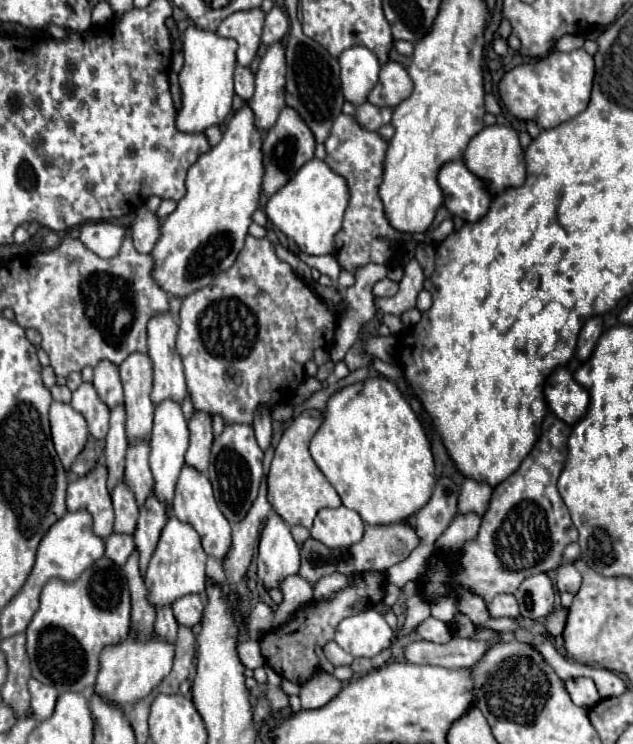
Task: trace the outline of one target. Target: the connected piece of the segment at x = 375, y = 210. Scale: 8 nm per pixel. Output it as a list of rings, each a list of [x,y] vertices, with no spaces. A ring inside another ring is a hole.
[[[339,114],[333,122],[331,134],[327,138],[327,156],[325,164],[339,176],[345,178],[349,186],[349,206],[345,210],[345,220],[341,232],[335,236],[335,258],[341,268],[355,272],[359,266],[365,266],[369,262],[375,264],[399,264],[395,260],[393,246],[395,242],[405,242],[411,236],[401,234],[389,226],[389,220],[385,218],[381,198],[377,194],[377,186],[381,184],[383,174],[383,158],[385,158],[385,146],[387,142],[379,138],[377,132],[363,130],[353,116]]]

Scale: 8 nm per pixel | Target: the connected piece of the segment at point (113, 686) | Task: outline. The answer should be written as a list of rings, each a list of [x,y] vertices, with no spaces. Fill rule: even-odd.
[[[133,634],[117,646],[107,646],[99,656],[99,674],[95,682],[95,694],[113,706],[133,706],[151,694],[159,682],[169,674],[173,664],[173,646],[161,642],[155,634],[149,642],[137,642]]]

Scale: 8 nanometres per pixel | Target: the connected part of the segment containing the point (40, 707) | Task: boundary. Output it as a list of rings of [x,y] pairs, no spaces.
[[[31,678],[29,680],[29,694],[31,694],[33,718],[39,720],[39,722],[47,720],[53,714],[53,708],[55,708],[59,692],[53,690],[53,686],[45,686],[45,684],[37,682],[35,678]]]

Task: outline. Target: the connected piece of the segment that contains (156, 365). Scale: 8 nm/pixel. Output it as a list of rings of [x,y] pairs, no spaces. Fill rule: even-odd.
[[[169,312],[157,314],[157,318],[149,322],[147,354],[153,362],[153,392],[151,392],[153,404],[159,404],[163,400],[175,400],[183,404],[187,396],[183,364],[175,350],[175,336],[177,336],[177,322]]]

